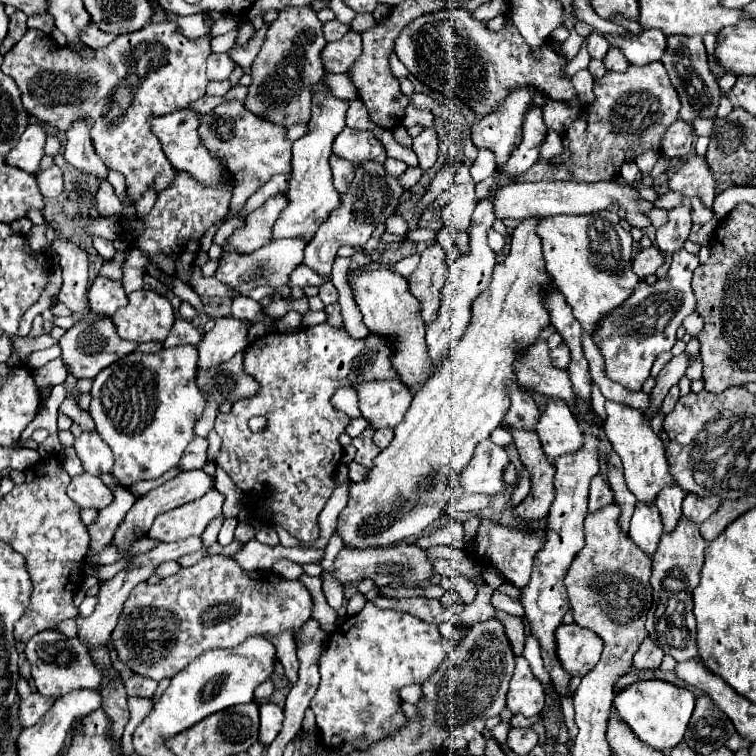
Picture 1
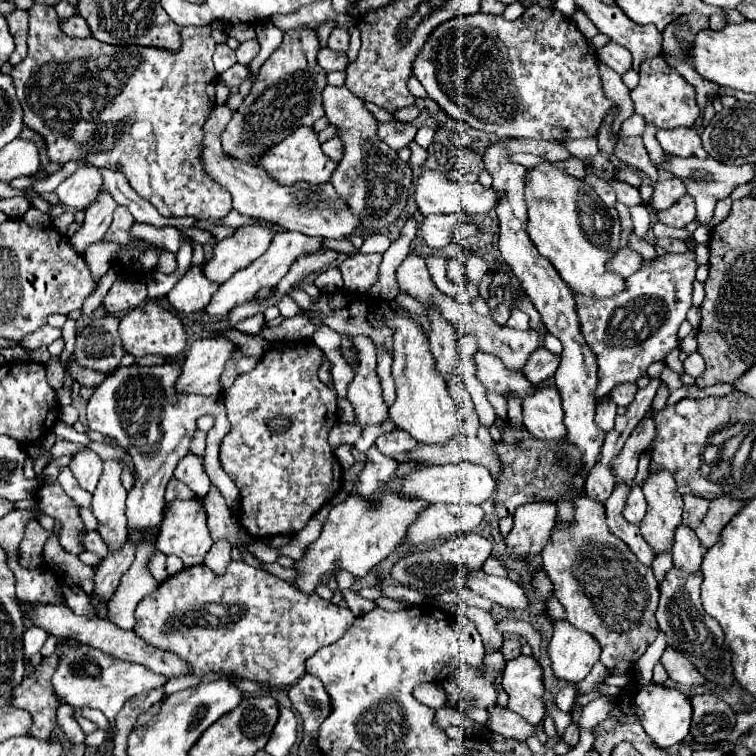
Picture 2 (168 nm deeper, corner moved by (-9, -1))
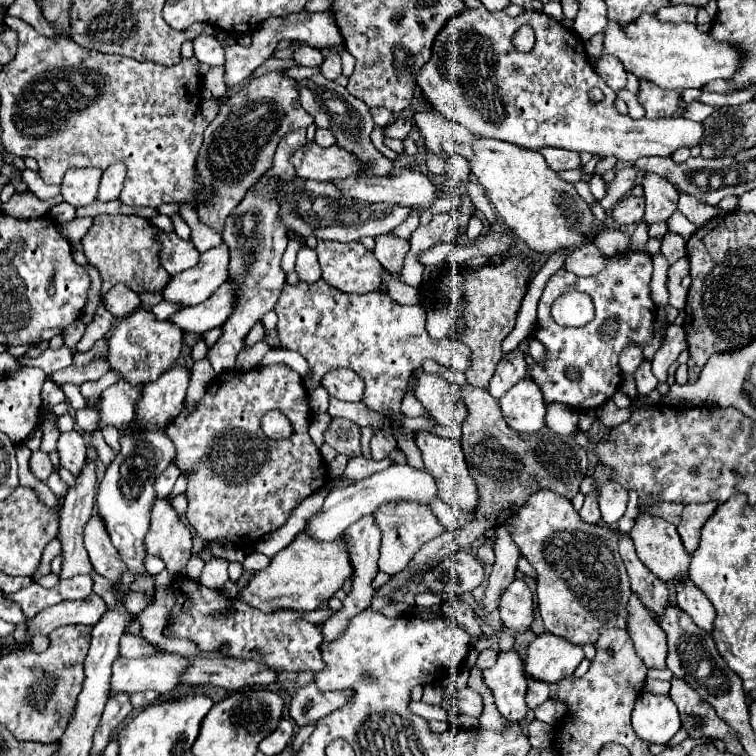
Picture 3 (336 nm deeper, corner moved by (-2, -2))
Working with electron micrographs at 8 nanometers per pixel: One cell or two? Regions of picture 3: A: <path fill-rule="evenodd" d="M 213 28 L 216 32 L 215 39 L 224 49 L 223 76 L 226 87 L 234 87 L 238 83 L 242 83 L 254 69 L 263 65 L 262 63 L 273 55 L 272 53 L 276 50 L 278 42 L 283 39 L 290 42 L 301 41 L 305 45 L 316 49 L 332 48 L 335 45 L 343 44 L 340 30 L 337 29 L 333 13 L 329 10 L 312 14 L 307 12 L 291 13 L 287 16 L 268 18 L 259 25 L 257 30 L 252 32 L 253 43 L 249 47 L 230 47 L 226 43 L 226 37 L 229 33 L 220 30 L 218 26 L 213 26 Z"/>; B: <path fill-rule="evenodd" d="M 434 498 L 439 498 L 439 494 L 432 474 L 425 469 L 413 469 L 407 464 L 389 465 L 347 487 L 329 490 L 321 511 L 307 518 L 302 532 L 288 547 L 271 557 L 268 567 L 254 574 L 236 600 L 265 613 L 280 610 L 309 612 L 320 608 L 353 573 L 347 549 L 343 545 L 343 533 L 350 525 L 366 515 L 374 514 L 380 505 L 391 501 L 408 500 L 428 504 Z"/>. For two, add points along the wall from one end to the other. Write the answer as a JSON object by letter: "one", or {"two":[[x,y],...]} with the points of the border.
{"A":"one","B":{"two":[[302,532],[314,540],[322,542],[335,540],[339,537],[342,538]]}}

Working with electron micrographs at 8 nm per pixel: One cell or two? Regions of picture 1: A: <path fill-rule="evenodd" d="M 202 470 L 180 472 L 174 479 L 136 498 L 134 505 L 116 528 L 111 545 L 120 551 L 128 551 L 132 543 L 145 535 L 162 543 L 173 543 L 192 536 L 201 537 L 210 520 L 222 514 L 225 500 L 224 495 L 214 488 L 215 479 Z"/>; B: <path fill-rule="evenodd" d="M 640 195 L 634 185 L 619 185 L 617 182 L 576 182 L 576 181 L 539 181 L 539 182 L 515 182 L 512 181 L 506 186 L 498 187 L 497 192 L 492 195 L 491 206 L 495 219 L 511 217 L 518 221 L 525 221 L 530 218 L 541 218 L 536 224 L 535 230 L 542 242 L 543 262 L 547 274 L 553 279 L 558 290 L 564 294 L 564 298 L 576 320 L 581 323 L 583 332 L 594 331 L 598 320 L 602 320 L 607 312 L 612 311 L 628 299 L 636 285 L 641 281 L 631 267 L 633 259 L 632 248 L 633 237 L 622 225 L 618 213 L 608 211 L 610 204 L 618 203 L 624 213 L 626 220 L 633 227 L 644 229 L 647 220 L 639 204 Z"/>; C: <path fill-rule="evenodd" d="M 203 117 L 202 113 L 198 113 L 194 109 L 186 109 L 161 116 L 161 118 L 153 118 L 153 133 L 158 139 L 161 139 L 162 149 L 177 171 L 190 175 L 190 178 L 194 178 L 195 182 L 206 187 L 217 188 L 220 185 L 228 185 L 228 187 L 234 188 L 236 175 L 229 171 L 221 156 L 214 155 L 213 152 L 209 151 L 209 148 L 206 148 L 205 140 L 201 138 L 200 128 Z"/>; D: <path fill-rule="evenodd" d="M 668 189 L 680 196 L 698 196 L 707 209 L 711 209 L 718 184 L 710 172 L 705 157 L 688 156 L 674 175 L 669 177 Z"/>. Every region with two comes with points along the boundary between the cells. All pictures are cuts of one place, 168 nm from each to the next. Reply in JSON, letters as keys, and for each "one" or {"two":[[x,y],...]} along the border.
{"A":{"two":[[213,488],[198,498],[161,512],[152,522],[147,530],[147,534]]},"B":{"two":[[607,208],[585,214],[559,213],[541,218]]},"C":"one","D":"one"}

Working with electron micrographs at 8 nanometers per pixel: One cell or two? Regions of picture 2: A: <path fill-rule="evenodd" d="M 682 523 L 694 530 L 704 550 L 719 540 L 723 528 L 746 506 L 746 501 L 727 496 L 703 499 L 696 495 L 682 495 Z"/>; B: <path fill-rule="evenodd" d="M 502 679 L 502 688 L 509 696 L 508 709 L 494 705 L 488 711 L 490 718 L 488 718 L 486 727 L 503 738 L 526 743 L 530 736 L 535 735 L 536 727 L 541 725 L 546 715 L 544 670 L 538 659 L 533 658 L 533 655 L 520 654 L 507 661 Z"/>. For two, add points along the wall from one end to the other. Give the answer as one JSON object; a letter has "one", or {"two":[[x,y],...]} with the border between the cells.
{"A":{"two":[[711,500],[706,513],[694,531]]},"B":{"two":[[507,709],[515,711],[535,727]]}}

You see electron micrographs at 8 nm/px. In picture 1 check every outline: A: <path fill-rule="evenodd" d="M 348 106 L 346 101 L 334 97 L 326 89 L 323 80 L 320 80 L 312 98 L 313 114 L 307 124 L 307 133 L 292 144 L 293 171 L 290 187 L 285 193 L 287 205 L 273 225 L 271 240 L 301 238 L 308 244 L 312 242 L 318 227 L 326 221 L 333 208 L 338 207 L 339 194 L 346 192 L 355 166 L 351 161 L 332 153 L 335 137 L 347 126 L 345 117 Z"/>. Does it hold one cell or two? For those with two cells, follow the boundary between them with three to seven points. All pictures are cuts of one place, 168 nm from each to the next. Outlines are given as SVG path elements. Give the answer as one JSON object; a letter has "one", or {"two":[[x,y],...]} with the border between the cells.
{"A":{"two":[[331,152],[328,164],[332,174],[333,186],[339,193]]}}

